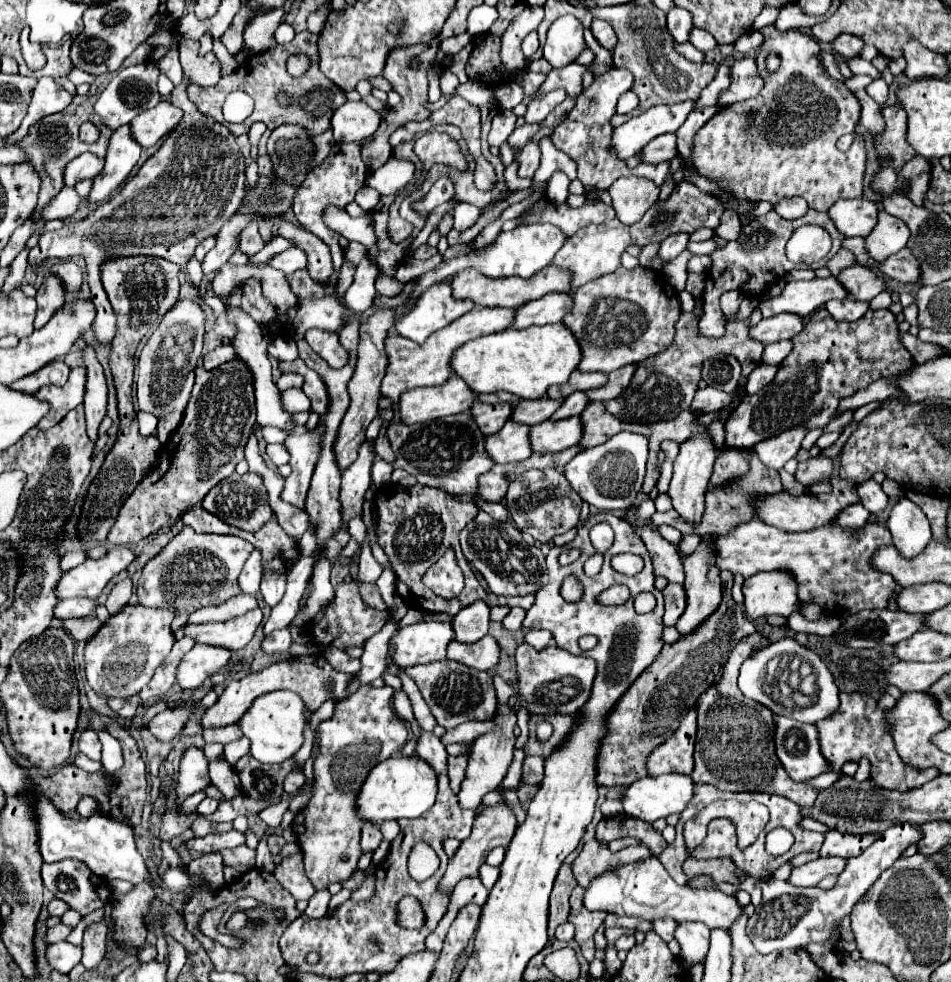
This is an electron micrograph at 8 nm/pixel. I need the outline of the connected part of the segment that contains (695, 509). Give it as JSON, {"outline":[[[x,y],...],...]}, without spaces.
{"outline":[[[706,431],[706,435],[694,435],[694,439],[688,439],[686,443],[682,443],[680,453],[674,461],[674,475],[672,475],[672,481],[670,481],[668,495],[670,495],[672,505],[678,511],[678,515],[686,523],[690,523],[692,527],[700,523],[702,513],[704,513],[704,493],[710,485],[714,459],[716,459],[716,449],[714,449],[714,443],[710,439],[710,433]]]}

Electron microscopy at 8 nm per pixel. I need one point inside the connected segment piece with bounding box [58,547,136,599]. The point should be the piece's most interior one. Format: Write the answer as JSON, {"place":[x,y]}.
{"place":[88,580]}

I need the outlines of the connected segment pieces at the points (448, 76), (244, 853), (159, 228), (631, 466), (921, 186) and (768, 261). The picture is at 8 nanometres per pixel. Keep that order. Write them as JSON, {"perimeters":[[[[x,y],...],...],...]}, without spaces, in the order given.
{"perimeters":[[[[446,69],[444,75],[440,77],[440,89],[442,89],[442,93],[448,95],[448,93],[452,93],[456,87],[458,87],[458,77],[456,77],[452,71]]],[[[242,845],[242,847],[236,847],[236,849],[226,849],[222,851],[222,857],[224,857],[224,863],[238,869],[238,871],[246,871],[250,867],[254,867],[254,859],[256,859],[256,851]]],[[[184,75],[182,83],[176,85],[170,95],[170,101],[184,109],[180,127],[164,139],[162,147],[138,169],[138,173],[106,203],[92,209],[86,219],[66,225],[60,231],[46,231],[28,255],[28,265],[52,257],[82,255],[86,259],[88,285],[96,307],[94,339],[104,347],[110,347],[116,337],[116,315],[102,287],[100,267],[110,259],[134,255],[162,257],[184,267],[194,257],[198,243],[210,235],[218,235],[242,207],[246,183],[244,157],[234,135],[218,121],[202,115],[186,97],[188,83],[190,77]]],[[[622,431],[598,447],[584,449],[566,465],[566,479],[570,487],[592,507],[600,511],[624,511],[634,505],[638,493],[642,491],[642,481],[646,473],[648,459],[648,439],[638,433]]],[[[916,155],[910,159],[910,163],[906,163],[906,167],[902,167],[900,175],[902,179],[910,179],[910,199],[914,201],[914,205],[922,207],[930,187],[930,161],[922,155]]],[[[810,209],[802,219],[796,219],[796,221],[786,221],[782,219],[776,211],[770,211],[766,215],[760,215],[760,217],[754,217],[748,225],[744,225],[740,229],[740,235],[736,241],[728,241],[726,247],[722,249],[716,249],[710,257],[712,257],[712,267],[708,271],[708,277],[706,277],[706,287],[704,287],[704,295],[702,295],[702,301],[704,301],[704,315],[700,317],[700,333],[706,335],[706,337],[720,337],[722,331],[724,331],[724,315],[720,311],[720,295],[728,289],[738,289],[742,291],[746,297],[756,297],[760,299],[766,289],[776,281],[776,279],[782,279],[786,273],[790,273],[796,265],[792,261],[786,259],[786,253],[784,253],[784,245],[786,241],[790,239],[792,231],[804,223],[814,223],[814,225],[830,225],[830,237],[832,237],[832,251],[826,259],[830,259],[840,247],[842,247],[842,241],[844,241],[844,235],[830,223],[830,217],[826,213],[818,213],[814,209]]]]}

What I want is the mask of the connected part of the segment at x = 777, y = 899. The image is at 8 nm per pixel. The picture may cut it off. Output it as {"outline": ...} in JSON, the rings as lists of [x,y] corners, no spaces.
{"outline":[[[900,823],[886,829],[878,837],[878,841],[872,843],[862,855],[850,857],[846,861],[846,867],[840,873],[838,883],[828,891],[820,887],[798,889],[798,887],[792,887],[788,881],[778,881],[772,877],[764,879],[762,881],[764,903],[756,907],[746,927],[750,941],[762,955],[768,955],[772,951],[782,951],[782,949],[802,949],[810,943],[830,941],[840,931],[840,921],[846,915],[850,915],[852,907],[866,895],[866,891],[874,885],[874,881],[882,875],[882,871],[892,867],[892,863],[904,853],[904,849],[912,843],[918,843],[920,837],[922,837],[922,831],[914,829],[912,823]]]}

